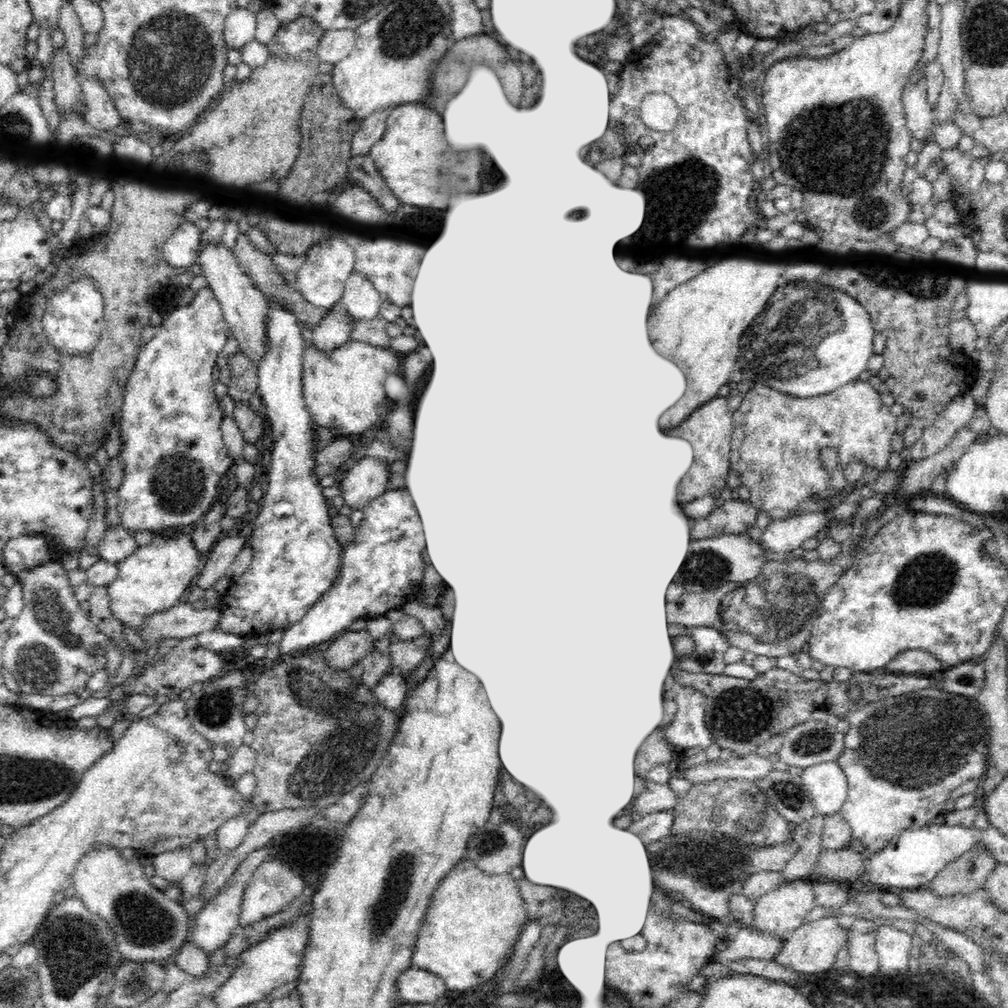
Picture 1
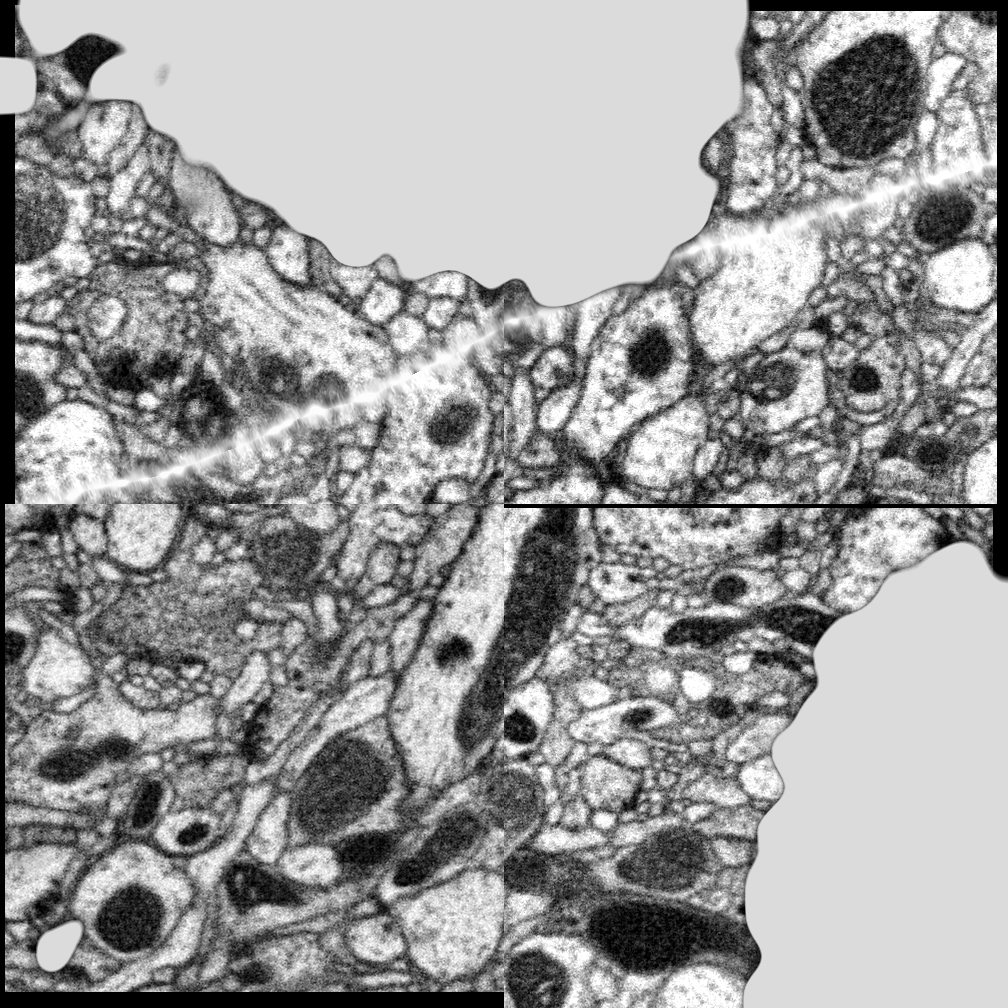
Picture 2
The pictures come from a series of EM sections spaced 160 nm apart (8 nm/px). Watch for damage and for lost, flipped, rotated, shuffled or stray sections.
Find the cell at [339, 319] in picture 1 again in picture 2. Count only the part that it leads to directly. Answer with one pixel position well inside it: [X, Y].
[383, 300]

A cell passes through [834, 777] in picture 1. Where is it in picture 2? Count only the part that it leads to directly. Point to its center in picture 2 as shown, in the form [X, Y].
[769, 777]

